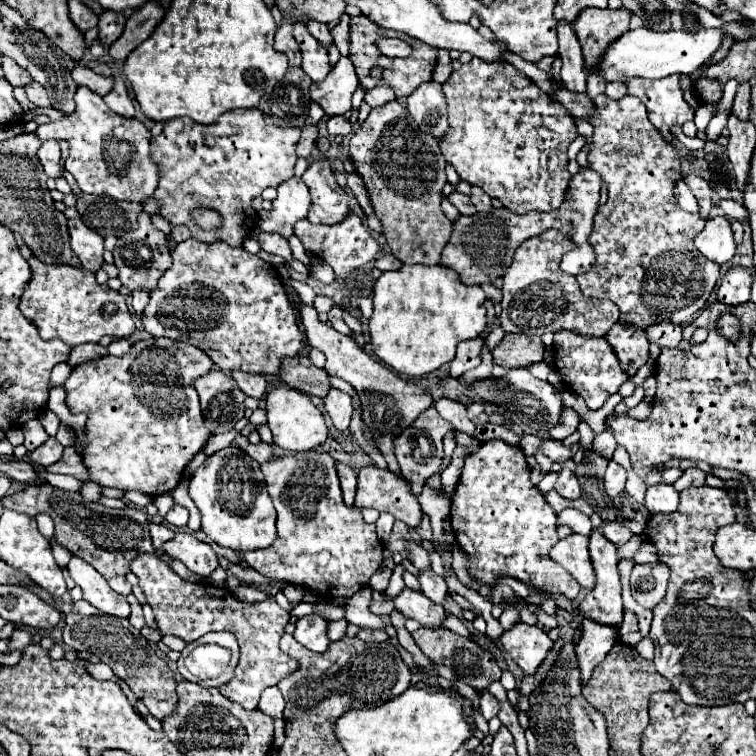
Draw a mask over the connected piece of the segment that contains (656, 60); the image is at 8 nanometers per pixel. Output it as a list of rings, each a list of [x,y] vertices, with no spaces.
[[[697,26],[695,30],[681,28],[681,30],[667,30],[667,32],[635,28],[623,34],[623,38],[617,38],[607,48],[607,58],[603,58],[603,78],[605,82],[613,82],[613,80],[627,80],[633,76],[657,80],[671,74],[693,74],[721,48],[721,44],[727,38],[733,36],[727,34],[723,28]]]

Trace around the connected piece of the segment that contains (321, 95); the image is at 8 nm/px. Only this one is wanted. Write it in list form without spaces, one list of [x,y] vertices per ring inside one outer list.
[[[341,56],[323,82],[311,84],[311,100],[317,102],[327,116],[339,116],[351,108],[351,94],[357,88],[359,78],[355,64],[347,56]]]

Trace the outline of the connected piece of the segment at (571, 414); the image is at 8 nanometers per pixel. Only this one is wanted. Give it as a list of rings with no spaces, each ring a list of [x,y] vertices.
[[[563,408],[559,422],[555,426],[551,426],[549,436],[553,440],[565,440],[567,436],[571,436],[577,430],[577,424],[579,424],[579,414],[573,408]]]

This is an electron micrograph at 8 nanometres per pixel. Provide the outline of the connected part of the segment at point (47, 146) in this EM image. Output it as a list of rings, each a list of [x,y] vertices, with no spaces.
[[[47,140],[39,152],[37,152],[39,162],[43,164],[43,170],[49,178],[57,178],[61,176],[61,168],[59,168],[59,158],[61,158],[61,148],[55,140]]]

